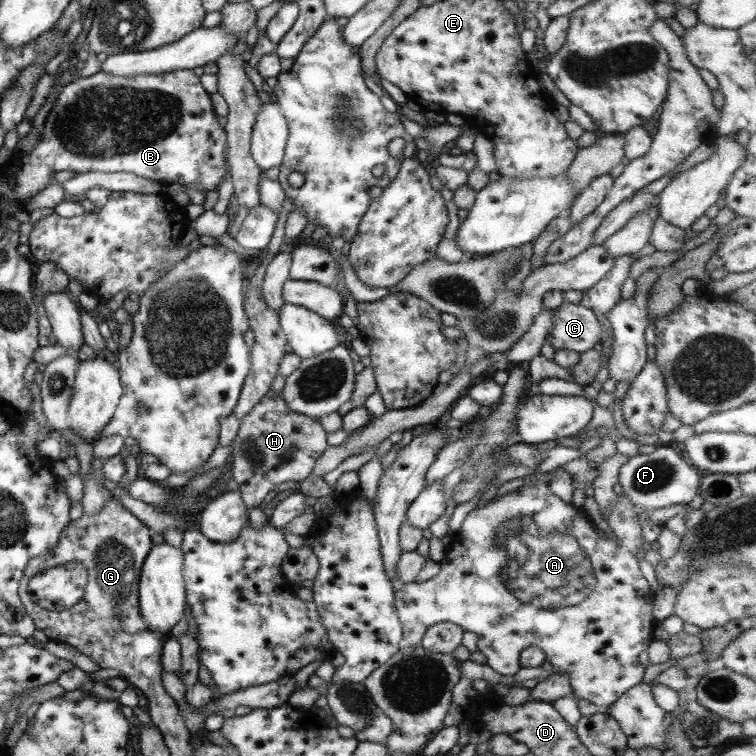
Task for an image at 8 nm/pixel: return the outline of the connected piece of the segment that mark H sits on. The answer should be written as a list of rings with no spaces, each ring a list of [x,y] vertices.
[[[277,392],[265,393],[255,406],[241,418],[235,438],[231,441],[231,478],[237,484],[237,490],[247,509],[261,506],[263,498],[276,489],[279,484],[287,481],[301,482],[311,471],[315,461],[329,446],[327,435],[321,423],[314,418],[293,412]]]

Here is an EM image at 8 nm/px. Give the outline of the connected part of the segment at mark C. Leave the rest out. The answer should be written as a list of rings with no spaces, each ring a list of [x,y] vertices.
[[[564,302],[550,311],[552,325],[544,336],[544,342],[549,344],[554,352],[585,352],[599,341],[599,322],[589,308]]]

